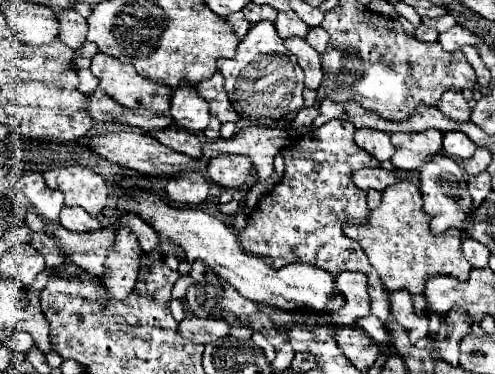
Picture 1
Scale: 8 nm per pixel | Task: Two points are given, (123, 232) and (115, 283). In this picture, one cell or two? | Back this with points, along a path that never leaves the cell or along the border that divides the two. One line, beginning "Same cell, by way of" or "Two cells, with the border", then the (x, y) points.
Same cell, by way of (122, 259)

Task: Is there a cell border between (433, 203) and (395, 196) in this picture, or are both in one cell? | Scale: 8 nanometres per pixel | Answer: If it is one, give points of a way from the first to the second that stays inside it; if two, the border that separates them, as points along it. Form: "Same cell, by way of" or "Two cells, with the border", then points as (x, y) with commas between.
Two cells, with the border (417, 183), (423, 199), (424, 211), (433, 217), (433, 220), (431, 220), (432, 233), (444, 233), (449, 228), (458, 228), (462, 231)

